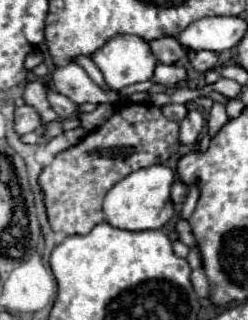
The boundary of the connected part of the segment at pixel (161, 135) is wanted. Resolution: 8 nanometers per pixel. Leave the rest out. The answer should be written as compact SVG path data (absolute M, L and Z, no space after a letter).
M125 103L115 109L115 113L103 123L103 127L85 135L77 145L59 153L51 165L47 165L39 177L41 189L45 193L45 205L53 227L69 229L71 235L87 235L95 225L103 221L103 197L105 193L129 173L151 167L157 163L165 163L173 153L179 151L179 123L167 119L159 107L151 103Z

